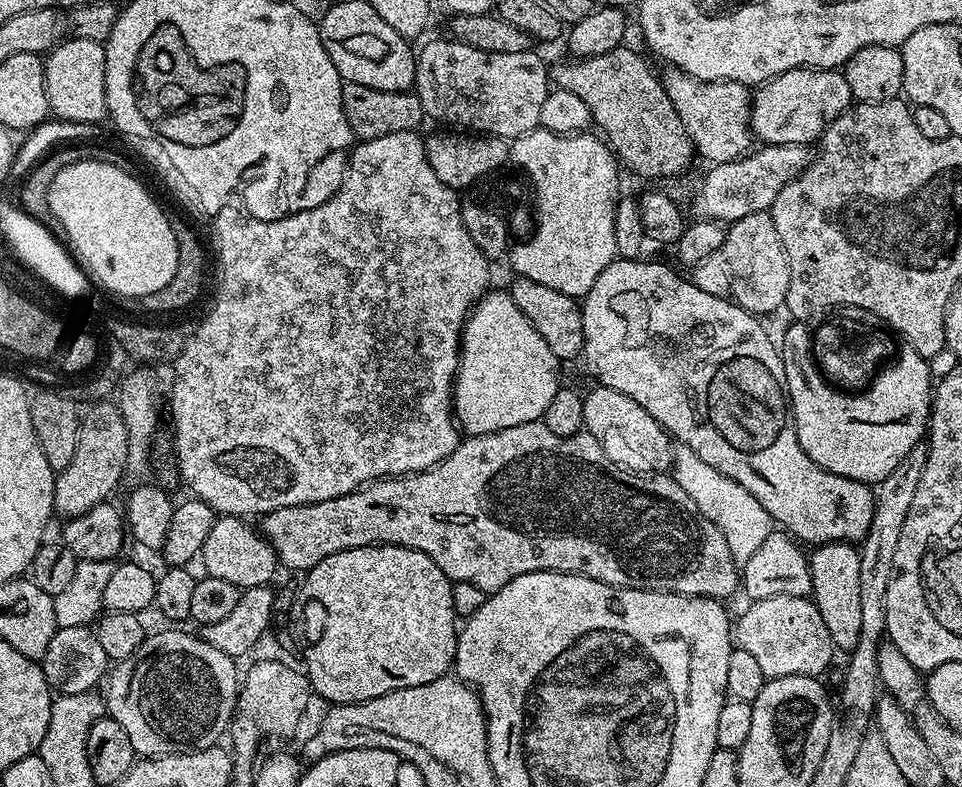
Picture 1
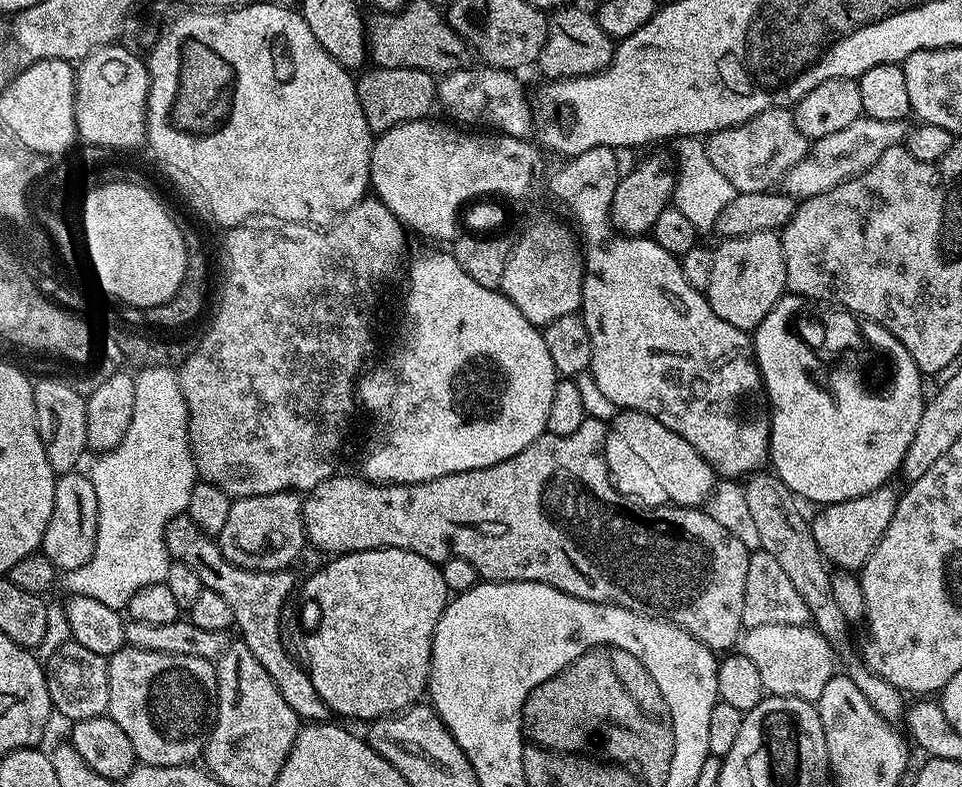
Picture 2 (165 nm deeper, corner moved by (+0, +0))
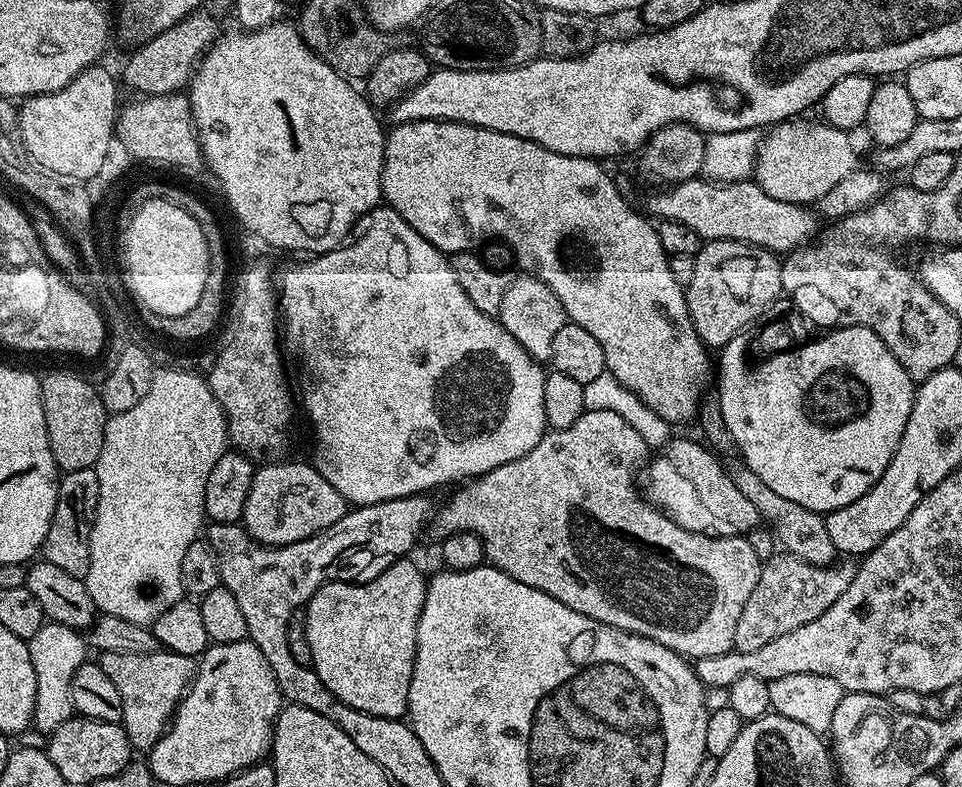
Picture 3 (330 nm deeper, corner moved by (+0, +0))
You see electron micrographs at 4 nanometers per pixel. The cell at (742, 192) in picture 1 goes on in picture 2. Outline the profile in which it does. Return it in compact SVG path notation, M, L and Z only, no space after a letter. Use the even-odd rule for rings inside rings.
M861 114L850 126L845 126L834 134L826 134L826 138L811 141L810 150L798 166L794 166L785 174L782 181L783 191L793 198L808 200L811 196L826 194L842 182L855 176L862 176L886 154L886 150L903 145L909 132L909 125L904 120L894 122L878 122L874 118Z

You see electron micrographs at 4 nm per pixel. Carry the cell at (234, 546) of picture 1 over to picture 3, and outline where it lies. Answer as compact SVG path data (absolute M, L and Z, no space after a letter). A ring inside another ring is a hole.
M264 462L252 473L250 482L250 494L246 494L246 506L244 507L243 526L259 544L268 544L272 548L286 546L294 542L302 542L311 536L317 536L319 532L325 532L334 522L338 522L350 511L347 500L318 474L318 470L311 463L304 464L276 464L280 462Z

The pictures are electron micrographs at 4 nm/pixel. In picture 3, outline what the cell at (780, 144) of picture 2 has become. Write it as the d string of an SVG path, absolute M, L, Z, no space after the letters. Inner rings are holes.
M785 122L777 124L761 139L759 148L756 149L756 167L754 169L754 183L770 198L778 198L778 202L787 204L815 205L827 194L832 187L838 186L846 177L857 171L856 148L852 145L852 136L842 129L836 128L827 122L820 124L796 124L800 122Z

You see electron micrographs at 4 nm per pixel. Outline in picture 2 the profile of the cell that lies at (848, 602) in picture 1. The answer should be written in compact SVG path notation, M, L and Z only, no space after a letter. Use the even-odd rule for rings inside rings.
M885 486L865 496L850 498L846 502L823 505L817 511L820 513L811 517L810 523L814 540L827 563L840 570L863 568L866 558L870 558L872 548L878 546L886 526L890 526L890 518L894 518L897 499L897 489Z

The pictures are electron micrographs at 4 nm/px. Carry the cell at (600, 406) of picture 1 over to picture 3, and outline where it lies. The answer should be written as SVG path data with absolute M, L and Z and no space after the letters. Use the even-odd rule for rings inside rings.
M676 438L663 446L659 453L661 456L651 457L647 465L648 481L645 484L643 481L642 484L642 492L648 503L659 508L678 526L703 536L744 536L761 527L762 521L758 510L754 510L753 504L738 491L738 486L734 486L725 465L720 465L721 461L703 443L700 444Z

